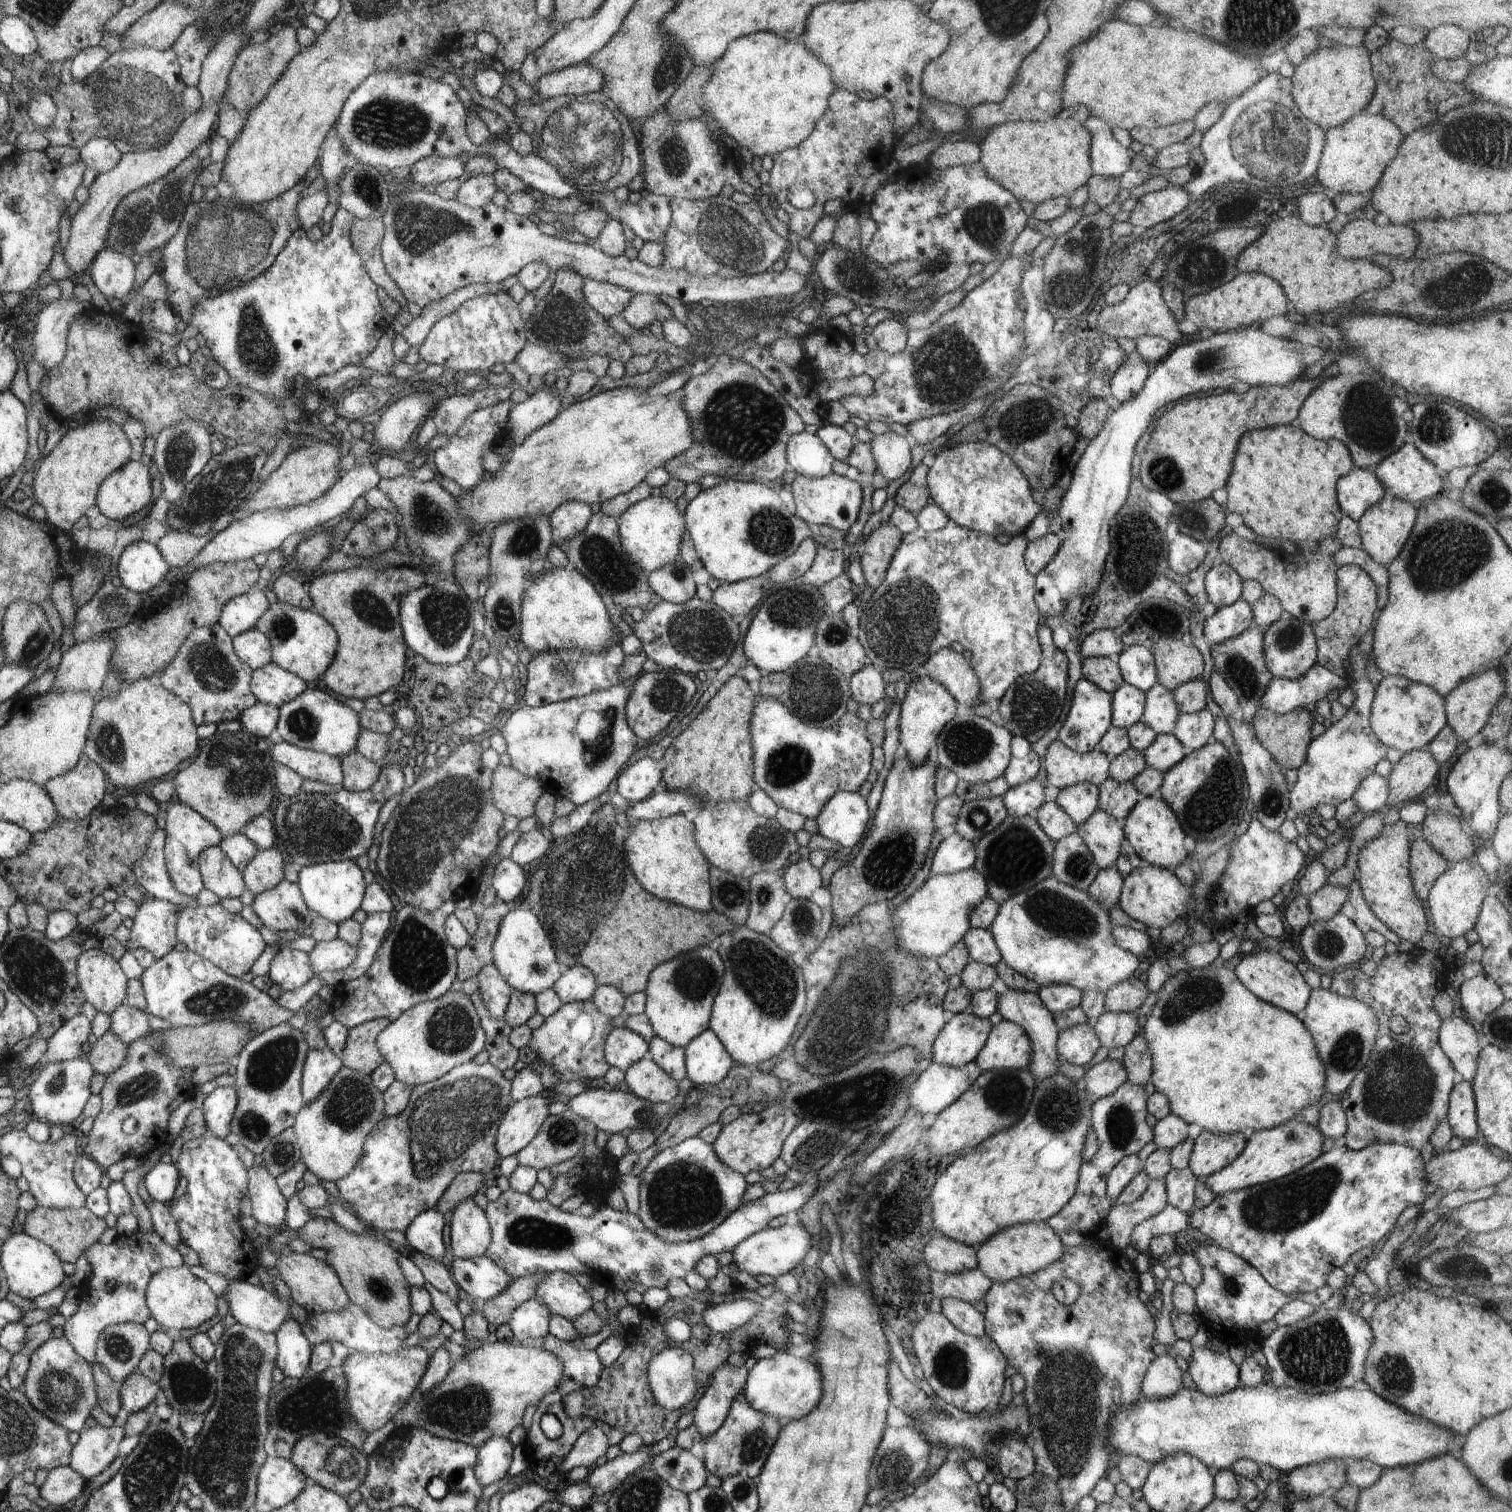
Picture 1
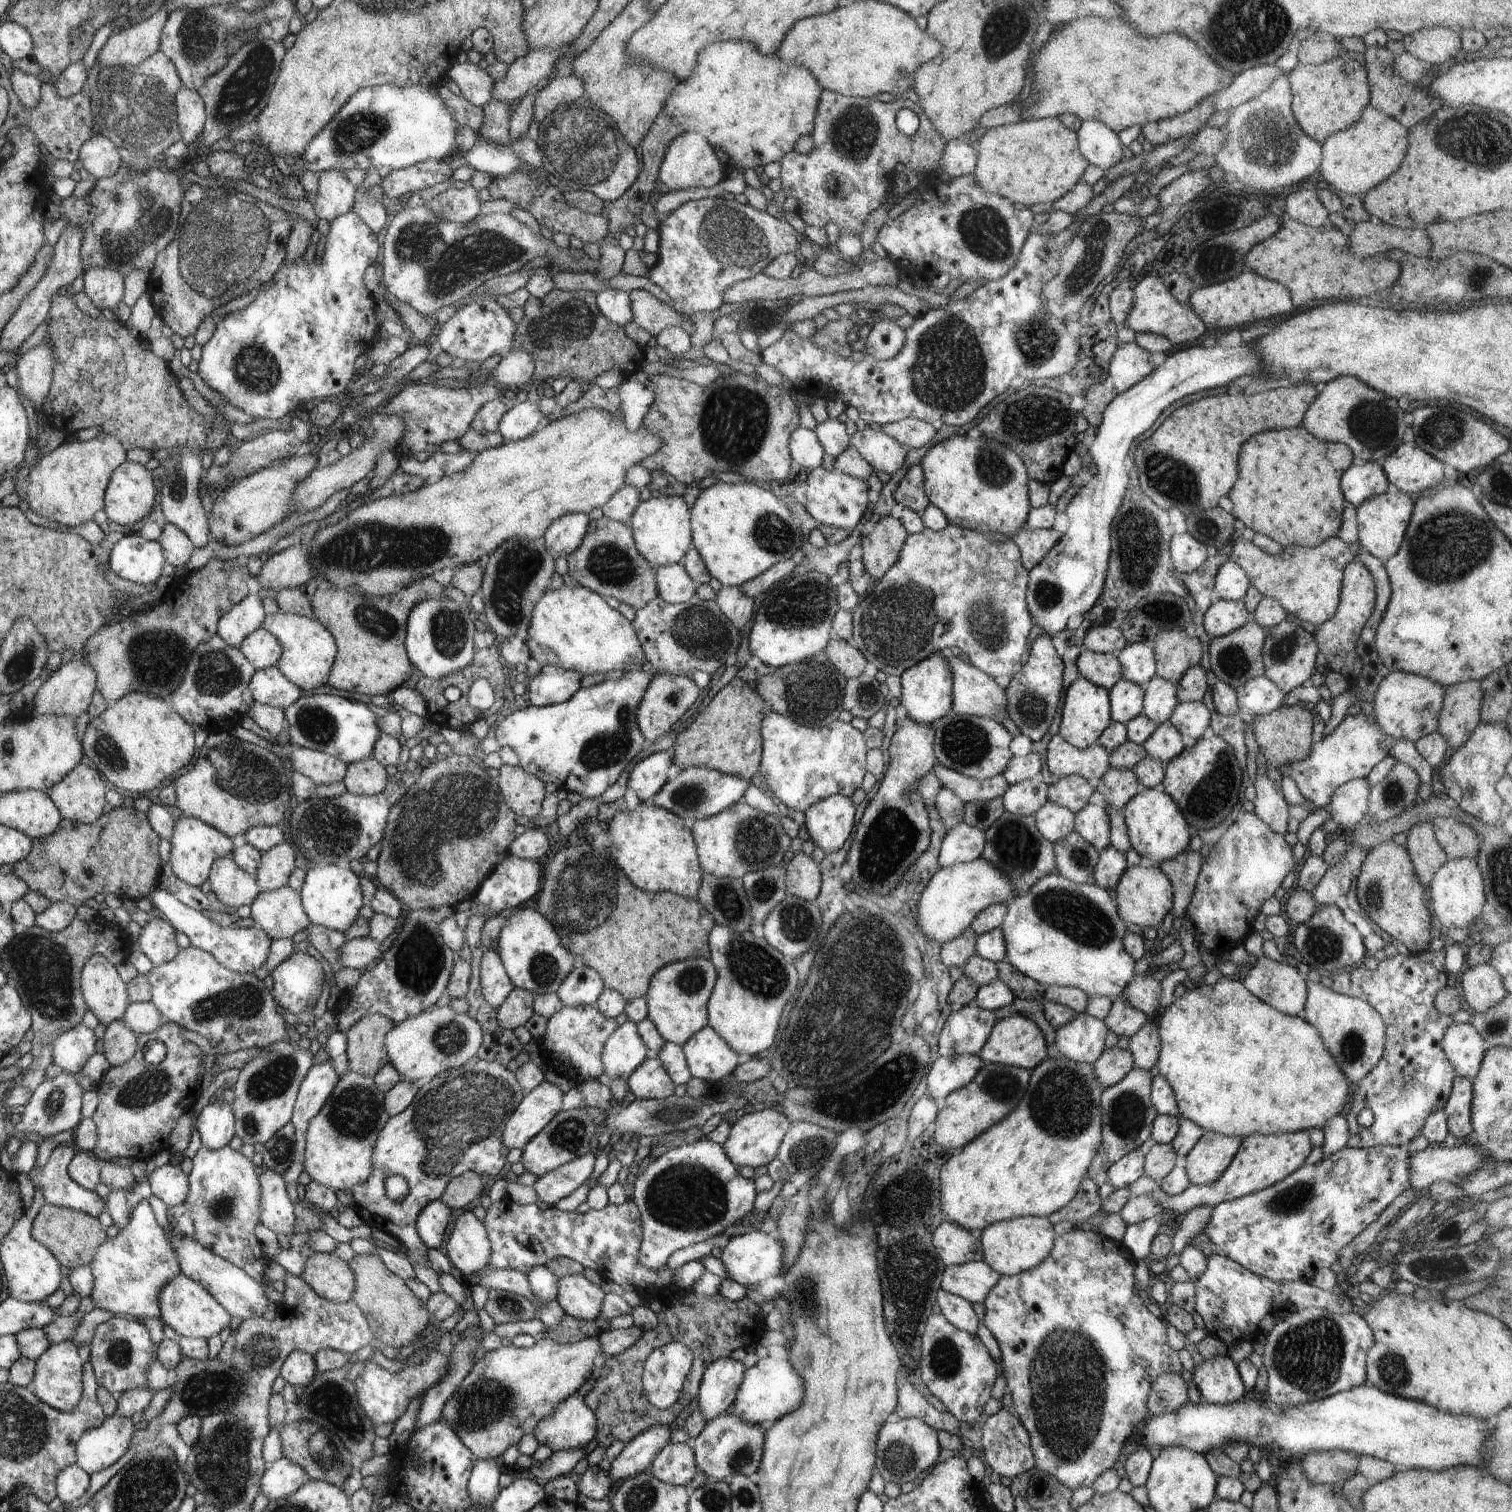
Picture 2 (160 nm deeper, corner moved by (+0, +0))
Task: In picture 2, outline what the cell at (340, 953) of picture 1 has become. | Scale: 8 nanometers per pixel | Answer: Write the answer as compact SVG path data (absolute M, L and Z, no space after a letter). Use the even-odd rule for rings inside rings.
M370 937L347 940L338 950L338 962L342 962L344 968L357 969L361 972L366 971L368 966L374 968L382 958L380 945Z

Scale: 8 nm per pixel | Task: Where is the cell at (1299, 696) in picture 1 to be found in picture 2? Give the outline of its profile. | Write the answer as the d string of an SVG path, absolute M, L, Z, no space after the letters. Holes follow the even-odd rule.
M1264 676L1251 678L1242 686L1235 687L1235 691L1239 712L1246 719L1284 706L1285 692Z

